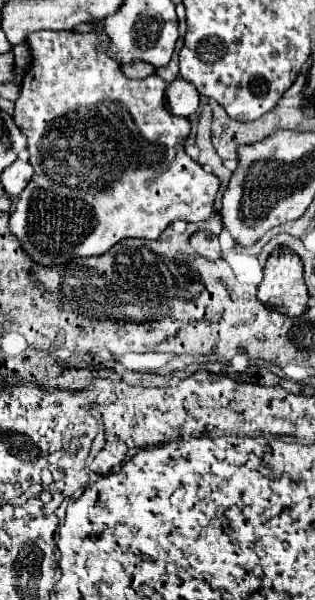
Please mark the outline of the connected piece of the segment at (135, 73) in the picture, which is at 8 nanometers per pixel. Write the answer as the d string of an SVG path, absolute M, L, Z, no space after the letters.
M134 63L134 65L128 65L128 67L124 65L122 73L130 79L144 79L148 75L154 75L154 67L146 65L146 63Z

